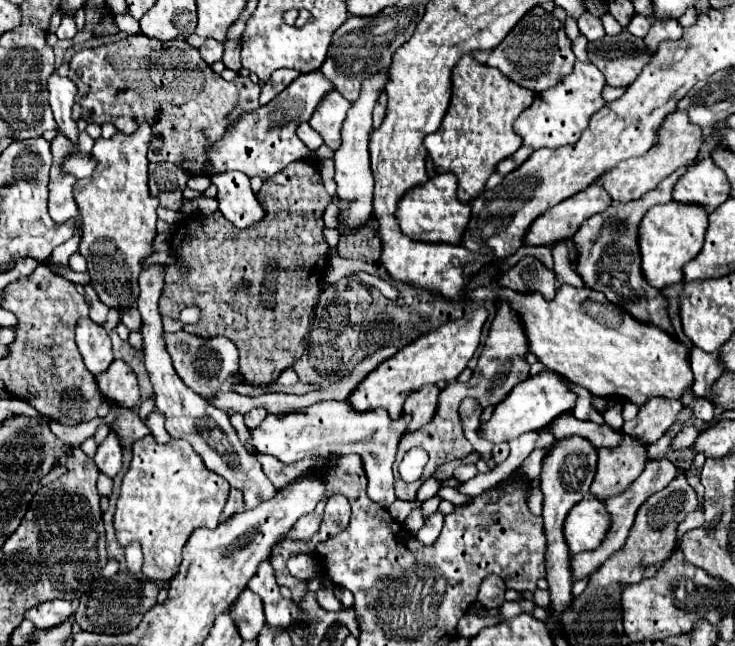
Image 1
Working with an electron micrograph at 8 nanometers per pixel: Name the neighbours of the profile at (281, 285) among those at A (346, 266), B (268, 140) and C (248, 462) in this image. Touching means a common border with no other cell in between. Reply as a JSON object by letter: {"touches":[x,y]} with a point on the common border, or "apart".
{"A":{"touches":[325,269]},"B":{"touches":[285,167]},"C":{"touches":[161,291]}}

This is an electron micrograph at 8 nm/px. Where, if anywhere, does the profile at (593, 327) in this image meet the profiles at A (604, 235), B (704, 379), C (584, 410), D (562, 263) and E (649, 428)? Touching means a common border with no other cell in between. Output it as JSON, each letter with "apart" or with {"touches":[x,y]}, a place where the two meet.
{"A":{"touches":[628,312]},"B":{"touches":[691,368]},"C":{"touches":[581,386]},"D":{"touches":[572,285]},"E":{"touches":[659,397]}}

